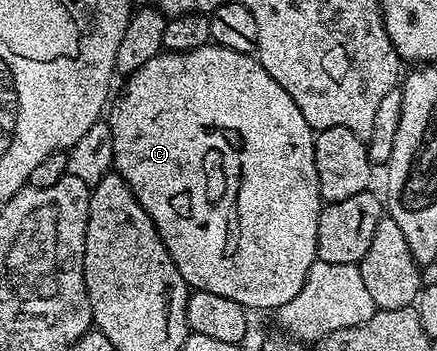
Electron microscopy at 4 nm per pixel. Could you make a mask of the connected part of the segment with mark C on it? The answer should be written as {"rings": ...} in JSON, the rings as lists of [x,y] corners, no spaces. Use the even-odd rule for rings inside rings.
{"rings":[[[217,44],[179,54],[160,53],[123,82],[126,83],[123,84],[118,99],[116,94],[108,110],[114,149],[113,169],[130,185],[136,200],[144,208],[144,212],[148,212],[152,224],[156,224],[156,232],[160,232],[160,240],[164,240],[164,248],[168,248],[168,256],[172,256],[187,287],[191,291],[203,290],[213,292],[215,296],[224,296],[227,300],[236,300],[236,304],[246,307],[250,312],[276,312],[281,306],[288,304],[288,300],[292,300],[292,296],[296,296],[296,292],[304,288],[304,280],[318,257],[316,228],[320,224],[320,212],[324,205],[316,176],[315,131],[310,129],[308,120],[300,116],[296,100],[292,100],[292,96],[288,96],[288,92],[284,92],[284,88],[280,88],[280,84],[276,84],[272,76],[268,76],[254,54],[232,52],[232,48]]]}

